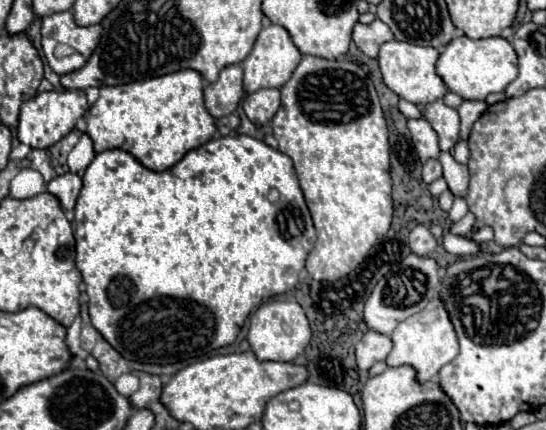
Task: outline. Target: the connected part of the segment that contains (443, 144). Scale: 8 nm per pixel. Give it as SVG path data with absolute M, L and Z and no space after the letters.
M435 100L423 108L425 120L433 126L439 136L439 148L451 150L459 136L459 114L453 108L447 108L443 100Z

